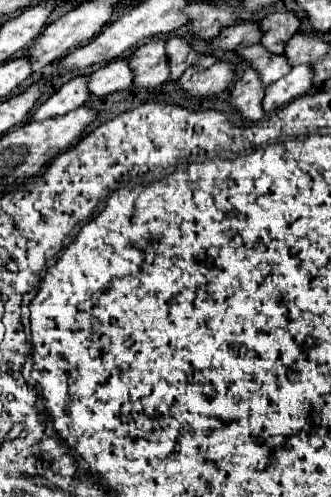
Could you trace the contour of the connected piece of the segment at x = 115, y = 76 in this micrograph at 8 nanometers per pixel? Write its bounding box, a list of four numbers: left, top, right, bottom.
[89,58,133,100]

